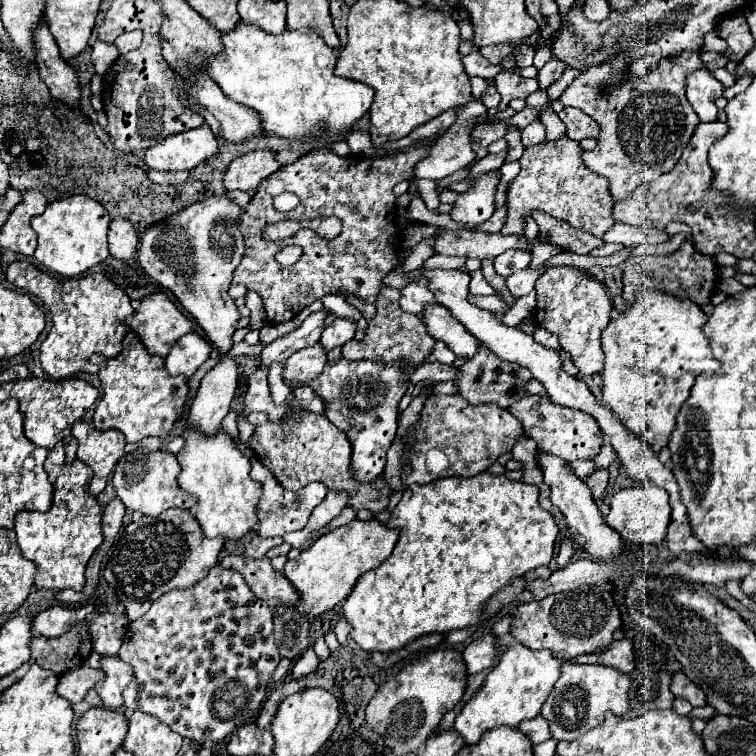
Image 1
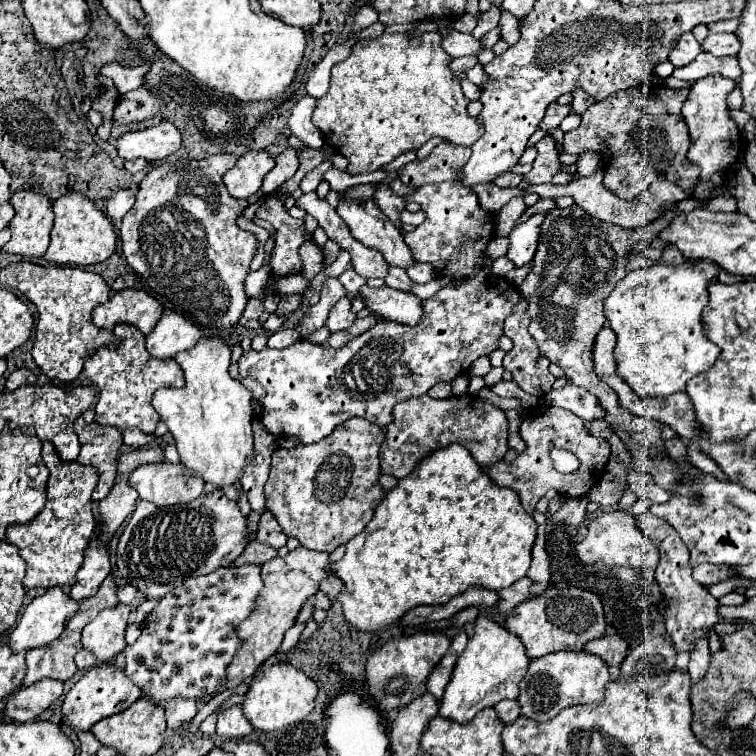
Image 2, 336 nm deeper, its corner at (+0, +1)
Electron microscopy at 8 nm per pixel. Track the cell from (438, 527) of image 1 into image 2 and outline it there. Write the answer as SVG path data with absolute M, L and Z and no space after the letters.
M448 445L442 447L438 451L434 451L432 455L426 455L410 475L406 475L404 479L398 479L398 485L394 489L384 491L384 499L380 501L380 505L374 511L372 521L366 525L366 529L356 535L354 539L350 539L346 543L346 553L340 561L332 563L334 573L342 579L344 583L344 591L340 591L338 601L344 609L344 617L356 625L360 631L378 631L382 627L388 627L392 623L396 623L406 611L410 611L416 605L444 605L448 603L452 597L464 593L470 587L482 587L482 589L504 589L510 587L514 581L526 577L526 571L530 567L532 561L532 545L536 539L536 521L532 519L530 513L526 513L520 505L520 499L516 495L516 491L512 491L510 487L498 487L486 473L482 473L482 469L478 467L478 463L472 459L472 455L462 447L462 445Z

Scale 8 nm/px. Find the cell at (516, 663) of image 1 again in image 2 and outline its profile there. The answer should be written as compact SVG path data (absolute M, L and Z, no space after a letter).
M478 617L474 625L474 635L468 639L466 649L456 659L456 667L452 671L452 679L444 691L440 715L458 723L468 723L480 709L492 707L502 699L518 697L518 683L528 671L530 657L524 651L522 641L496 625L488 617Z

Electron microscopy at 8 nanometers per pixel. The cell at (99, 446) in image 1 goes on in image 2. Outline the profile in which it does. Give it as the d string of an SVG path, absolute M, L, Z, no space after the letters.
M82 417L74 421L74 431L80 439L82 451L78 463L98 469L100 481L92 493L92 501L102 501L116 479L116 459L122 447L122 433L116 427L100 427L98 423L86 423Z

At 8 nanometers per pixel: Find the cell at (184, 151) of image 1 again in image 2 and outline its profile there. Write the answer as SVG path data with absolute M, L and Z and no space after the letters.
M160 121L154 127L124 133L116 141L116 149L122 159L142 157L150 163L168 157L170 153L178 151L180 145L182 145L182 137L178 129L168 121Z

